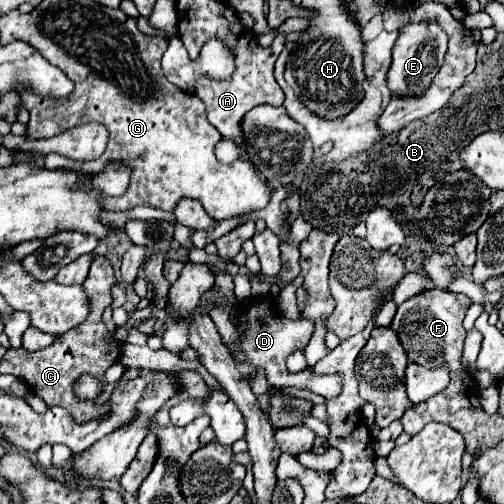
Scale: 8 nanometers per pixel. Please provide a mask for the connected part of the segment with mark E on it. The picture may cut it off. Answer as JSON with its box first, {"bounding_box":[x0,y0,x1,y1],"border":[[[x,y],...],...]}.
{"bounding_box":[388,21,448,95],"border":[[[436,21],[408,23],[400,29],[392,49],[392,67],[388,71],[388,87],[394,95],[420,95],[432,83],[448,49],[448,35]]]}

